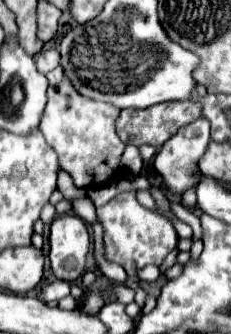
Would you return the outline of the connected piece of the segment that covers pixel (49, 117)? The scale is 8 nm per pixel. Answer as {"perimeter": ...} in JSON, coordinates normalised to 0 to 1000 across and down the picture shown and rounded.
{"perimeter":[[[273,237],[255,254],[212,254],[203,284],[212,302],[169,386],[212,440],[247,458],[255,500],[307,524],[333,566],[463,548],[489,518],[515,512],[506,482],[541,446],[541,428],[498,398],[515,326],[481,308],[429,308],[342,284],[299,237]]]}

